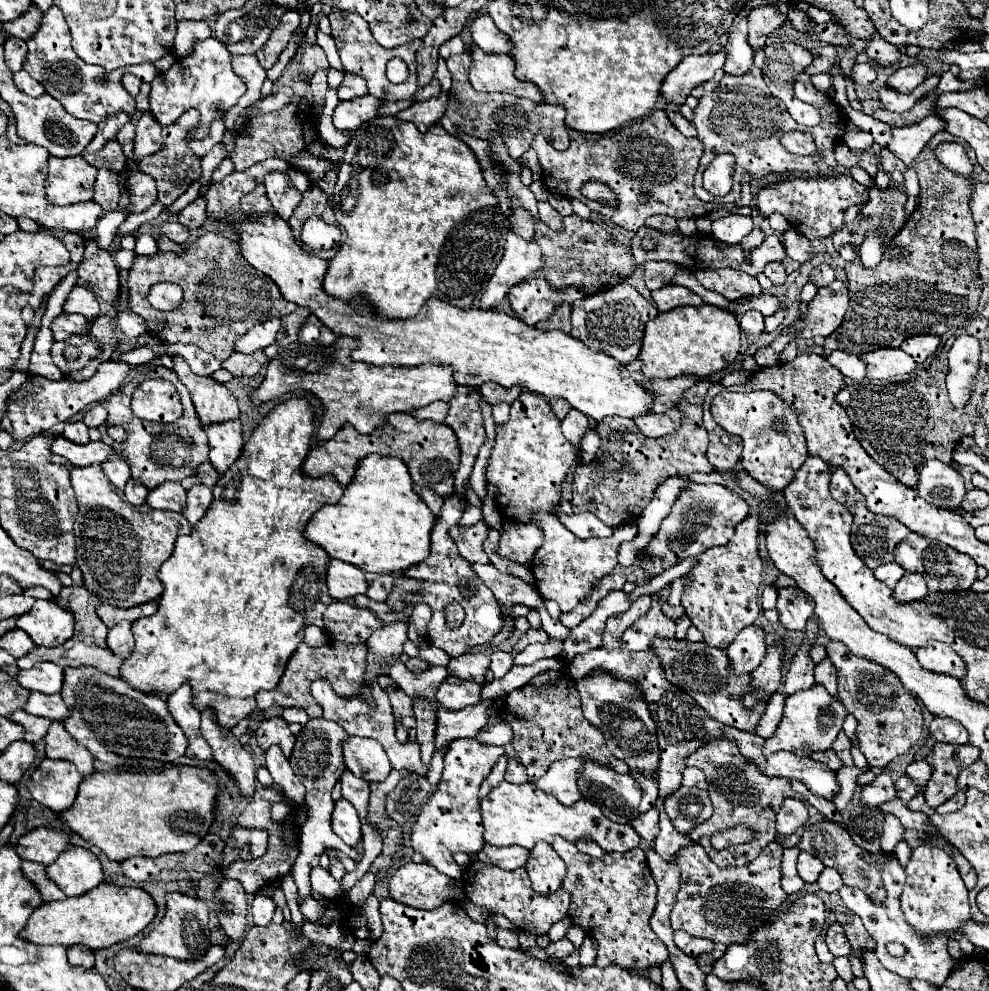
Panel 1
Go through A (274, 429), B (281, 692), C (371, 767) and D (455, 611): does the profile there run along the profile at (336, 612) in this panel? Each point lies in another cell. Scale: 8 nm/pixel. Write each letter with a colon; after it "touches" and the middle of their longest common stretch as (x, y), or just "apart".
A: touches (323, 611)
B: touches (346, 642)
C: apart
D: apart

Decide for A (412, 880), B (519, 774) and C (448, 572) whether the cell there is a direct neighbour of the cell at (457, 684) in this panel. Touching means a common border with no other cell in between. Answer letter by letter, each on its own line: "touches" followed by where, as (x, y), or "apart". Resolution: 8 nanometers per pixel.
A: apart
B: apart
C: apart

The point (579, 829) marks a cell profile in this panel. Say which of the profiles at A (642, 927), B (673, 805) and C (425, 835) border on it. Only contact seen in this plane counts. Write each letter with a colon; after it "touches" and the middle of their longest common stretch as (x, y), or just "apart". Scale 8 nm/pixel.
A: touches (564, 839)
B: apart
C: touches (481, 821)

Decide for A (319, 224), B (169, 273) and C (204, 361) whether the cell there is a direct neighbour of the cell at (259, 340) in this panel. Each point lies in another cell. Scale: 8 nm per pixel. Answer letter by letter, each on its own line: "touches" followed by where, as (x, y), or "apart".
A: apart
B: touches (252, 327)
C: apart

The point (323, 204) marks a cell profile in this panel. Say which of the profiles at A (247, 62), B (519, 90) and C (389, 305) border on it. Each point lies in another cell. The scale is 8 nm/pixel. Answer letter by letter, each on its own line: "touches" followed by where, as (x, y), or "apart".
A: apart
B: apart
C: touches (333, 211)

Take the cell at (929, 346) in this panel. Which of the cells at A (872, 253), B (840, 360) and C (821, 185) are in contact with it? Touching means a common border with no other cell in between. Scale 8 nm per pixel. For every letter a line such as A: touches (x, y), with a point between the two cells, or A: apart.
A: apart
B: apart
C: apart

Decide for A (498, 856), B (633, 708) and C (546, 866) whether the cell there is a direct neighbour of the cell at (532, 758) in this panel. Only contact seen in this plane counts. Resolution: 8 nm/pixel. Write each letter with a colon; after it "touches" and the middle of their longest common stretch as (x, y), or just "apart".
A: apart
B: touches (598, 729)
C: apart

